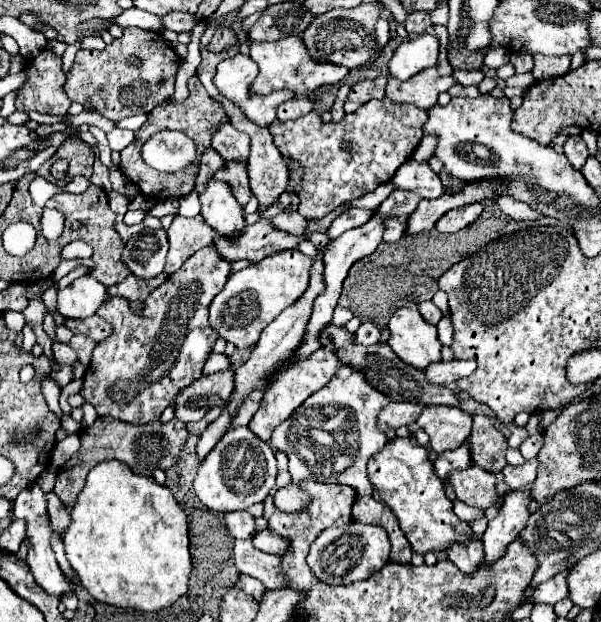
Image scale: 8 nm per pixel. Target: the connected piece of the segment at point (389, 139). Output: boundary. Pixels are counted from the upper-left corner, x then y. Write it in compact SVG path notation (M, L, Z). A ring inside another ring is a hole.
M382 98L362 104L356 112L346 114L340 124L324 124L316 112L310 112L298 120L276 120L268 130L272 132L280 154L298 160L304 166L298 212L306 220L314 220L324 218L342 202L372 192L378 184L390 182L392 174L412 158L426 120L426 110Z

